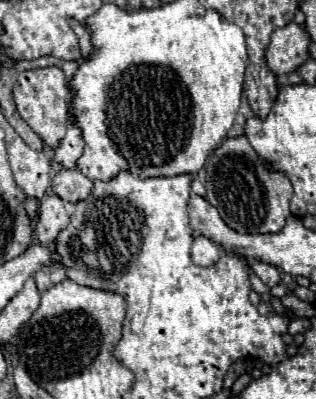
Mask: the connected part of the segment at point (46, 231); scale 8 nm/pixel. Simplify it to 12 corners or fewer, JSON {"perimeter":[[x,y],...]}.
{"perimeter":[[52,194],[40,200],[36,238],[54,244],[70,224],[64,202]]}

